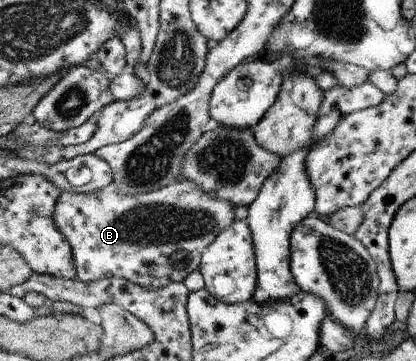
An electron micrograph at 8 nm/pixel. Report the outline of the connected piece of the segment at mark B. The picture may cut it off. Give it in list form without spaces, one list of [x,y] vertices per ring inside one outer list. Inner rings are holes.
[[[186,179],[142,195],[124,195],[112,183],[92,193],[63,191],[55,203],[54,222],[71,244],[80,281],[116,277],[159,290],[171,282],[183,282],[188,274],[199,269],[207,247],[235,222],[234,209],[235,204],[228,203],[228,199],[220,199]]]

